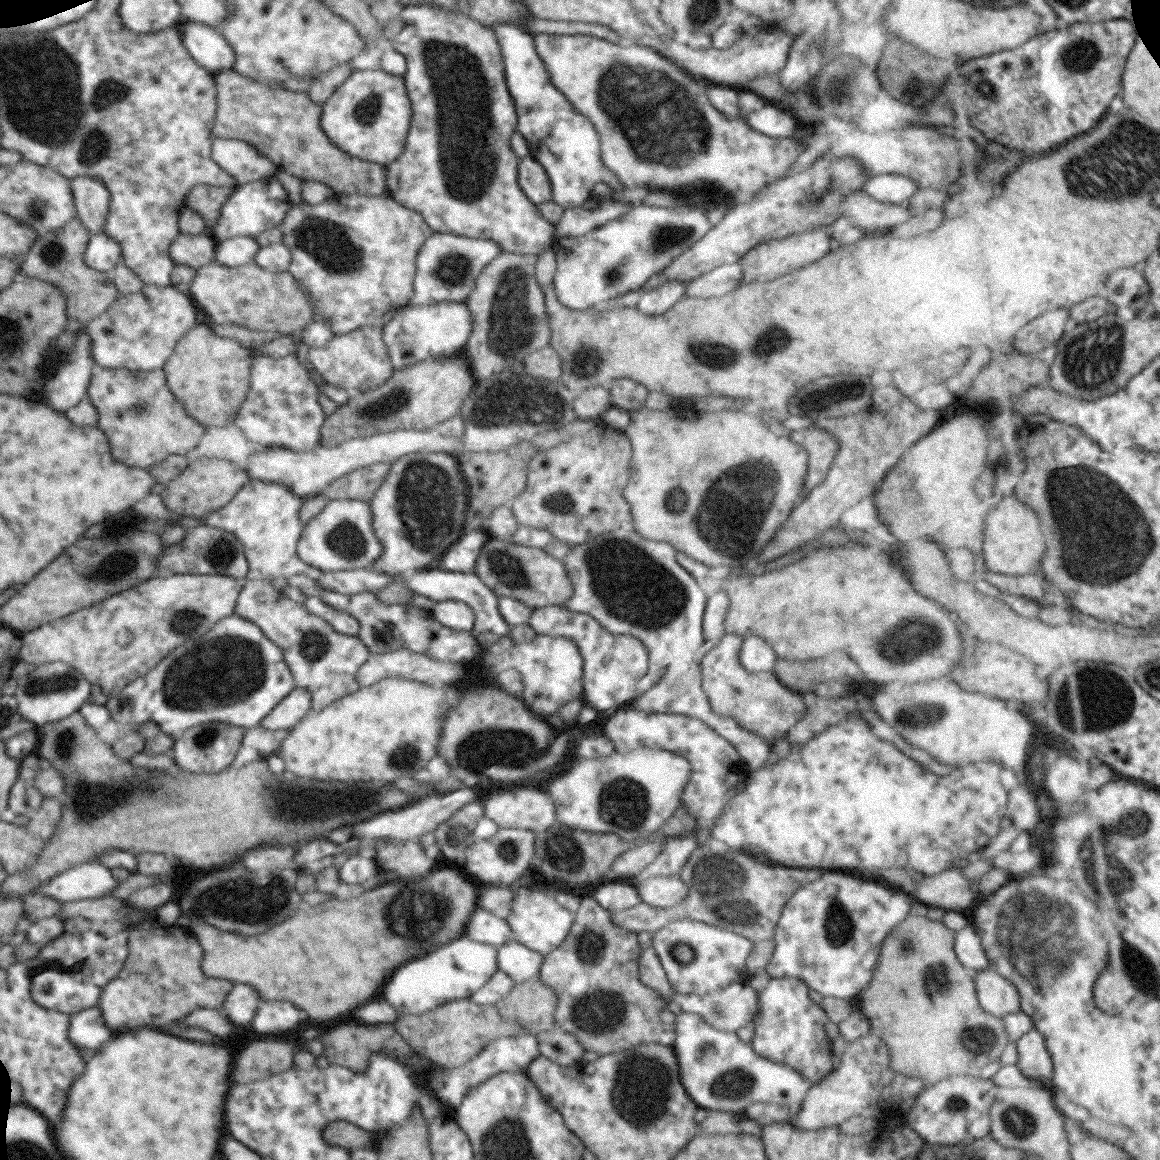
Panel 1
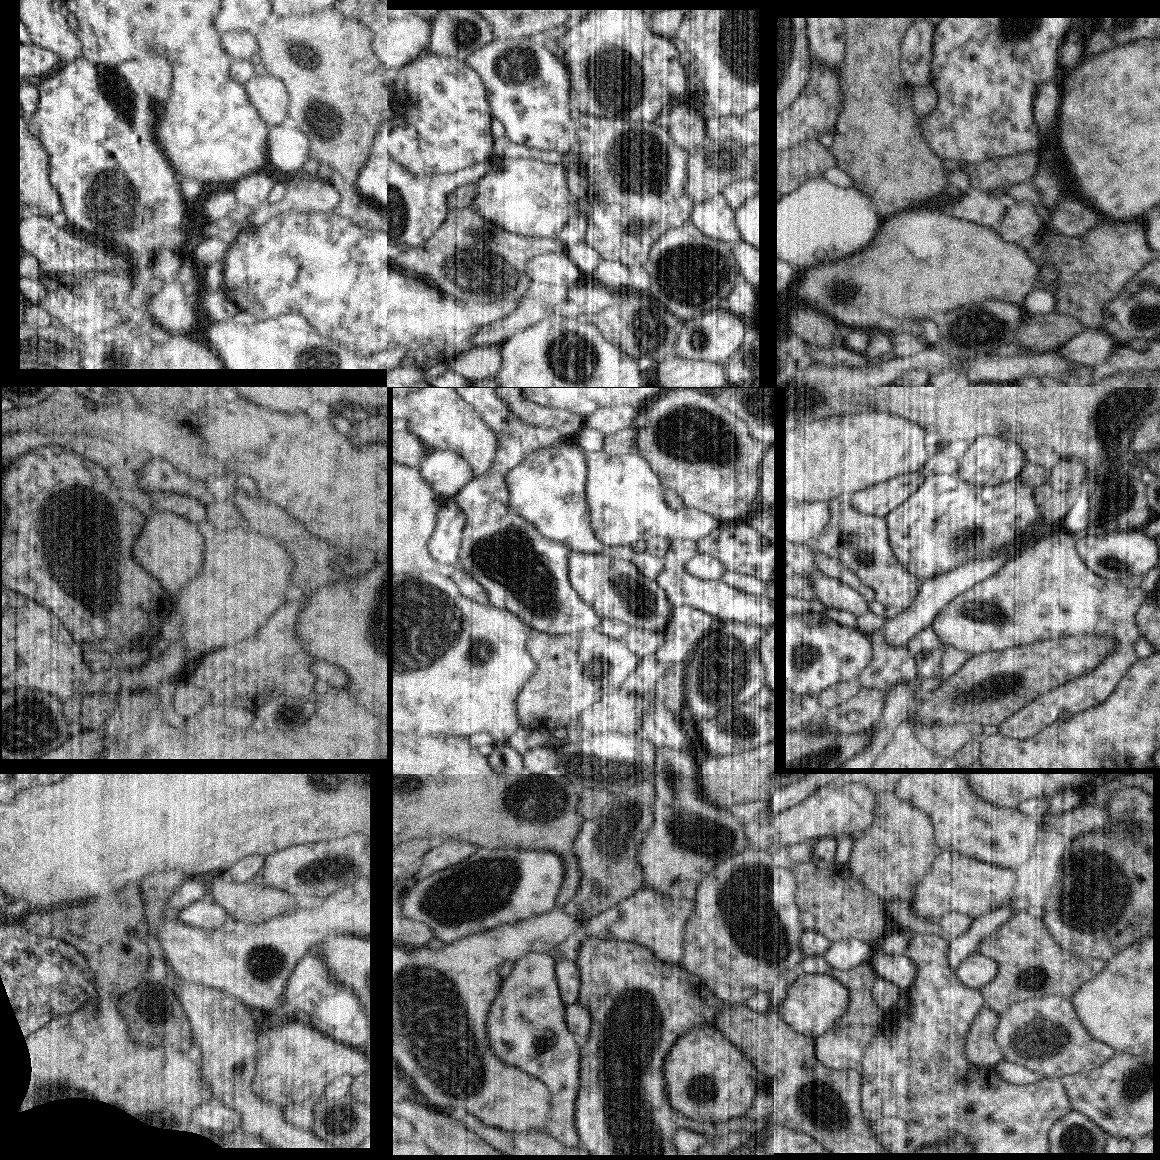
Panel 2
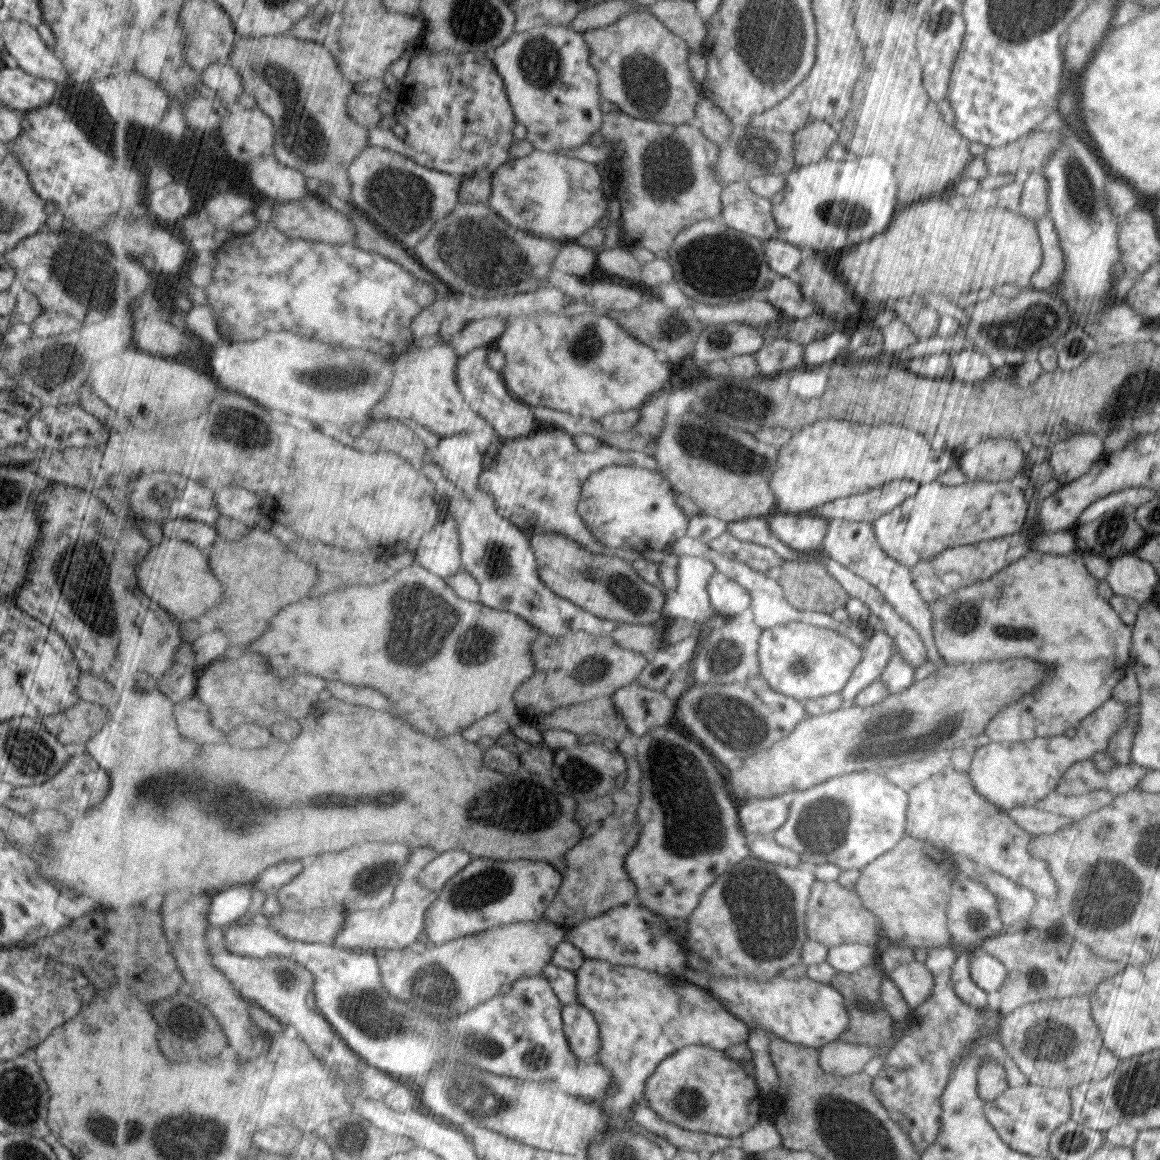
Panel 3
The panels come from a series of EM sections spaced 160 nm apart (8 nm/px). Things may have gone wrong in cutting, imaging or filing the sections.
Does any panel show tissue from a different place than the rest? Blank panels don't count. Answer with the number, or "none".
none

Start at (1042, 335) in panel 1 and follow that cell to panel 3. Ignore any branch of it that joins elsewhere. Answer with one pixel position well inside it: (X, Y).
(82, 783)

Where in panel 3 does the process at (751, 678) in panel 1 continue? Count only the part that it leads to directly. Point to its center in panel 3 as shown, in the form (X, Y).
(425, 390)

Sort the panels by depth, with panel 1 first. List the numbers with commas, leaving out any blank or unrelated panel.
1, 2, 3

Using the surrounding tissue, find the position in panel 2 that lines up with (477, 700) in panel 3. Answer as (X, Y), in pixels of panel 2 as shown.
(482, 701)

